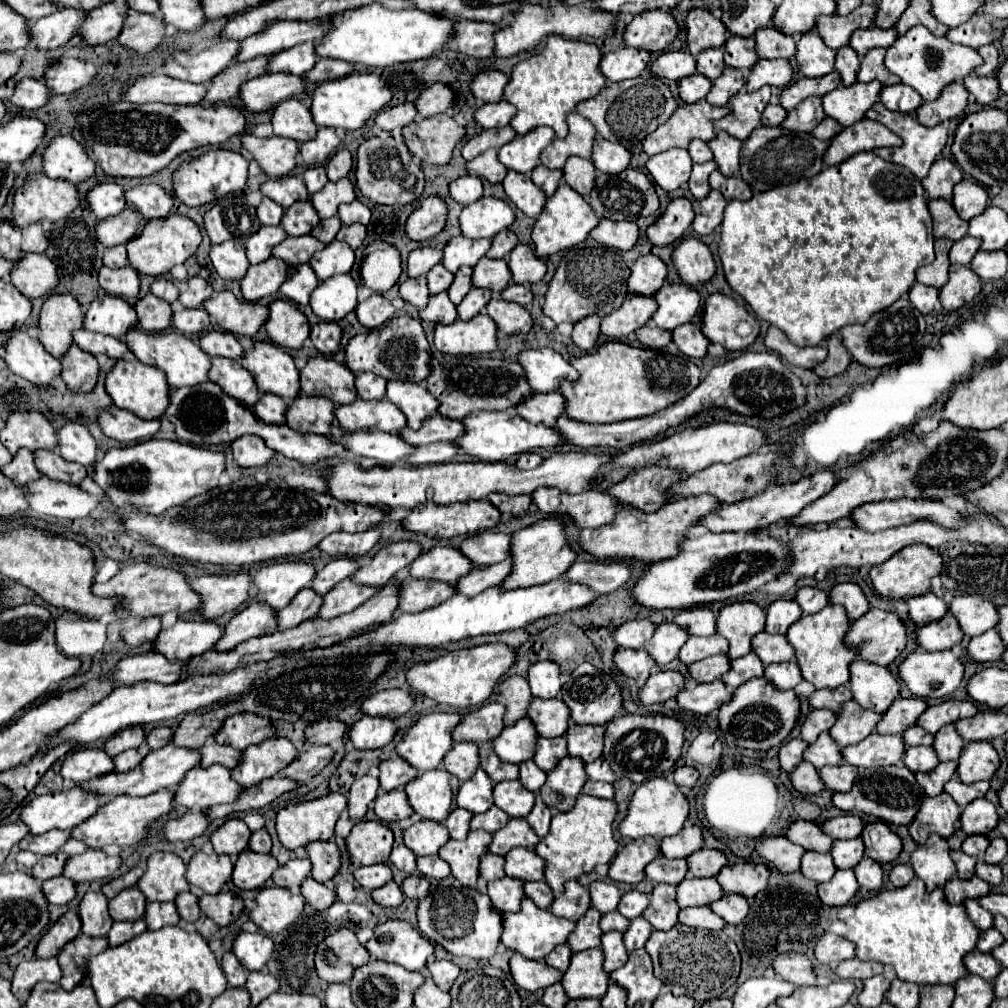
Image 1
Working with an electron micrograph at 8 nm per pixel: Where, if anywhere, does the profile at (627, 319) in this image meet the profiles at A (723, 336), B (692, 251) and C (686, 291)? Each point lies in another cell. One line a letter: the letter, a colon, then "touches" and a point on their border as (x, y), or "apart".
A: apart
B: apart
C: touches (656, 308)

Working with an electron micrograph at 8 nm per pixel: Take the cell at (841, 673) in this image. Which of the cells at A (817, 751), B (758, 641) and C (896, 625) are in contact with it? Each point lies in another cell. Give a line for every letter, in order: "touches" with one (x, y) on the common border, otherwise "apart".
A: apart
B: touches (790, 645)
C: touches (848, 644)

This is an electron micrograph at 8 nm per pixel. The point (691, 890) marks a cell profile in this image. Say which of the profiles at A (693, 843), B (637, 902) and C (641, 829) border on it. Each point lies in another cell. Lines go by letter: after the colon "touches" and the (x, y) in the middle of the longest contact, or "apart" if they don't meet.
A: apart
B: apart
C: apart

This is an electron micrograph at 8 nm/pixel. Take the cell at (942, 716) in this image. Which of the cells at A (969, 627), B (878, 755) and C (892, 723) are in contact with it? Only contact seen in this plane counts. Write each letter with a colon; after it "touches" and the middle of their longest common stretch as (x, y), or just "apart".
A: apart
B: apart
C: touches (921, 713)

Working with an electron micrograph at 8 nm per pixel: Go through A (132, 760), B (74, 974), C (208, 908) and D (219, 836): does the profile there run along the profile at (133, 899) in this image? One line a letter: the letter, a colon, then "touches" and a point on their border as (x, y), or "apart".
A: apart
B: apart
C: apart
D: apart

